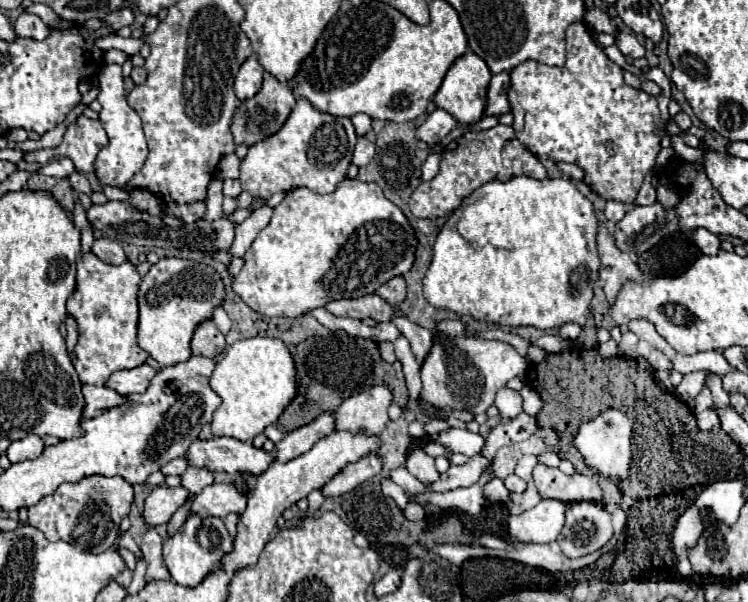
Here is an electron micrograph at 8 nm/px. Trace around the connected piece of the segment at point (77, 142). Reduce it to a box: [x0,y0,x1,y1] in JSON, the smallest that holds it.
[52,117,108,173]

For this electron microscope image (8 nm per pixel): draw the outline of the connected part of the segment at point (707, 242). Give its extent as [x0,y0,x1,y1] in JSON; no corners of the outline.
[694,229,720,255]

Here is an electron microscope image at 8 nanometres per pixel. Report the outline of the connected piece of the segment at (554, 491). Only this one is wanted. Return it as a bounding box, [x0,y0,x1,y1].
[534,463,602,503]

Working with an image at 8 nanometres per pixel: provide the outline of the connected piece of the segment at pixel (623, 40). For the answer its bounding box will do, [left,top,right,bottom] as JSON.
[616,33,644,59]

